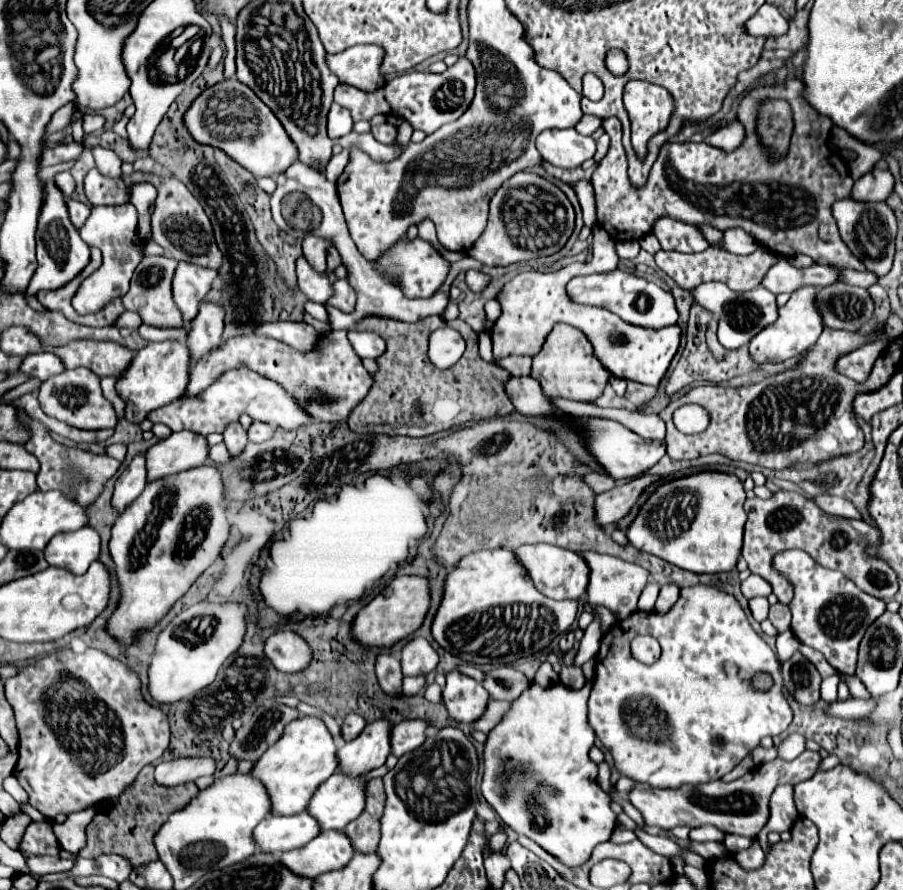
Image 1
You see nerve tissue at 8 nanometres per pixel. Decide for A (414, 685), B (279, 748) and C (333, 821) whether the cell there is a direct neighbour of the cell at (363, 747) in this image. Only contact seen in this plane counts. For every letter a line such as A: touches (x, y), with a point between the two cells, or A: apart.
A: apart
B: touches (337, 758)
C: touches (360, 773)

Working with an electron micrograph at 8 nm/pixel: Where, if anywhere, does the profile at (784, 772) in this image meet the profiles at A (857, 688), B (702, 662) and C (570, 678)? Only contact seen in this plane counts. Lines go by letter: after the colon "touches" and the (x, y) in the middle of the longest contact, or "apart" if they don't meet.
A: apart
B: touches (679, 786)
C: apart

